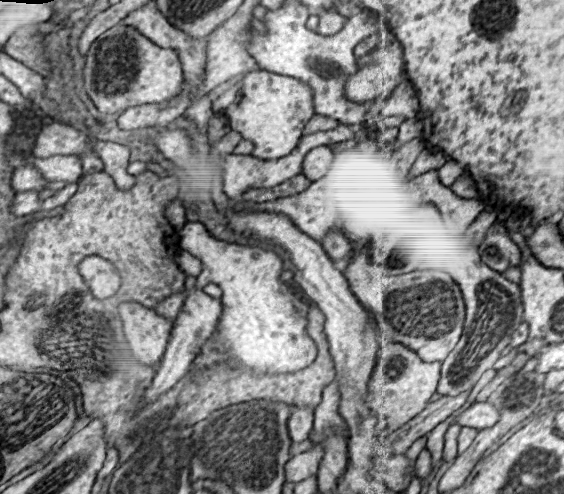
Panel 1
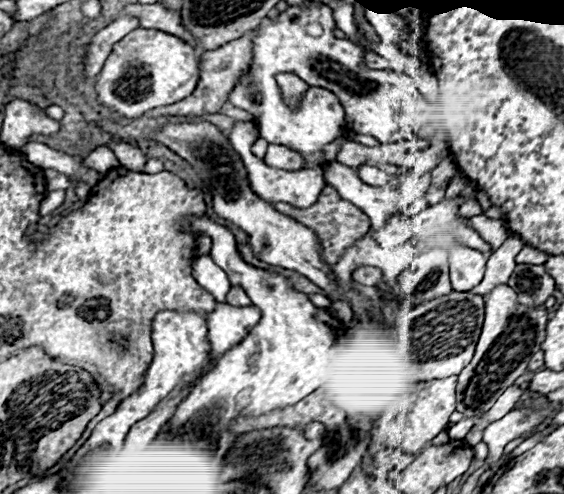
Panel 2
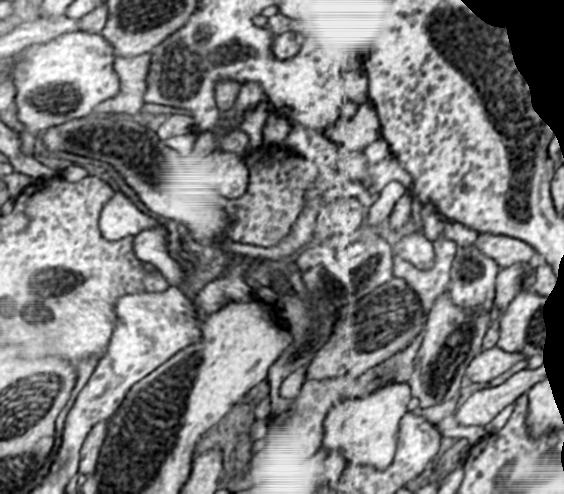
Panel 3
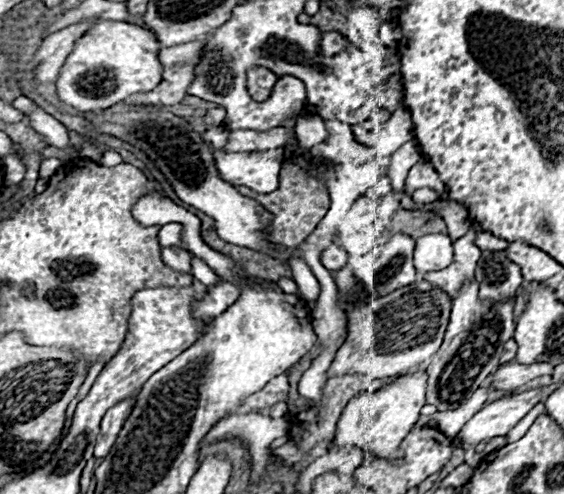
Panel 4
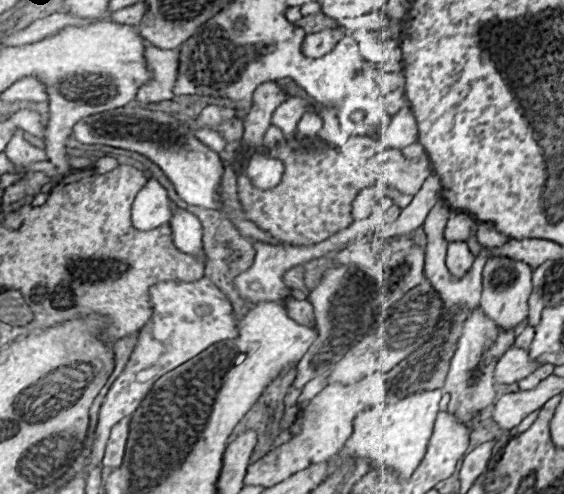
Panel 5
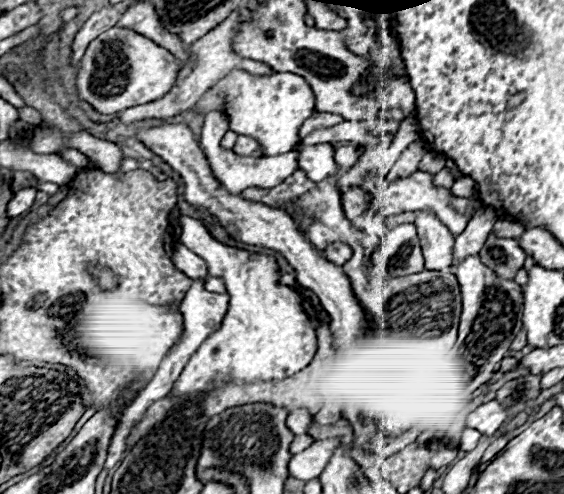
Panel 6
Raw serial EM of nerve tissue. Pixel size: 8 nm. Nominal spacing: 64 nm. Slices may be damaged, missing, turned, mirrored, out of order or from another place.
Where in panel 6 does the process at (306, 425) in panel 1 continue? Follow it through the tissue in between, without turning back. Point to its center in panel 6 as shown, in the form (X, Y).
(299, 420)

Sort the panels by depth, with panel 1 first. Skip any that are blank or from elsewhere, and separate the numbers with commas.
1, 6, 2, 4, 3, 5

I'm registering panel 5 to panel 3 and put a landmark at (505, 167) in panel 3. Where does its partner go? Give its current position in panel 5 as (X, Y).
(541, 169)

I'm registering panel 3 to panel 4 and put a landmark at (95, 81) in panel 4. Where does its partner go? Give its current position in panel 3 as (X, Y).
(60, 96)

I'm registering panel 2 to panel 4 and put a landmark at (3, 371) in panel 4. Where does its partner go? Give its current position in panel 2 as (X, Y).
(31, 379)

